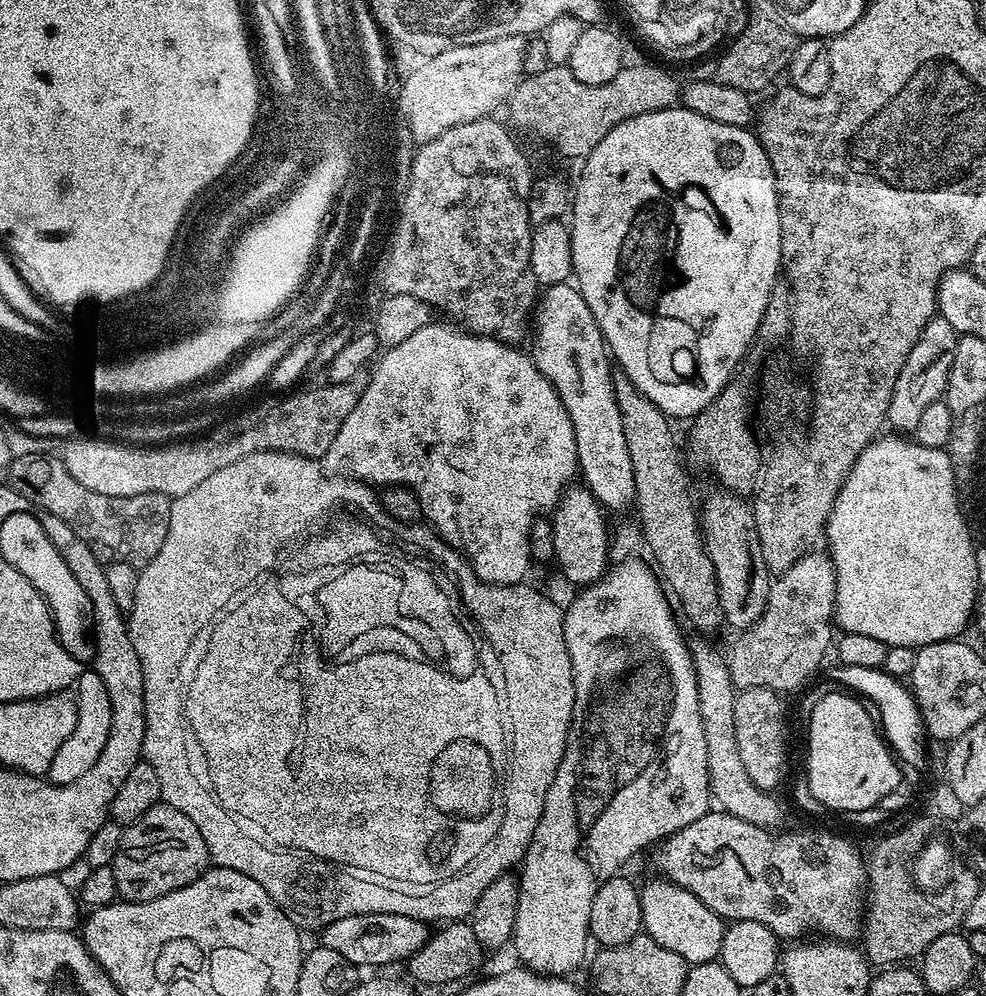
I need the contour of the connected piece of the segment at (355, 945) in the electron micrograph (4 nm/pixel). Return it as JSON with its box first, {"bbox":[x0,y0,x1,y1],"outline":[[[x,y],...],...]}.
{"bbox":[319,913,430,968],"outline":[[[392,913],[358,914],[356,917],[342,918],[341,921],[326,925],[319,933],[319,947],[334,950],[342,954],[350,963],[357,966],[369,964],[372,968],[380,968],[383,964],[406,962],[430,938],[429,925],[414,917]]]}

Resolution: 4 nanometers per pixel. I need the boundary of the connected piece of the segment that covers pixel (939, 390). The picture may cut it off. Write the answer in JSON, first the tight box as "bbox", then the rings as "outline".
{"bbox":[886,314,958,434],"outline":[[[937,314],[930,322],[926,322],[918,342],[914,342],[914,350],[910,350],[902,366],[902,374],[898,374],[898,382],[894,382],[894,392],[890,398],[886,417],[889,425],[901,428],[896,429],[901,433],[908,432],[904,434],[915,433],[918,417],[926,410],[926,406],[943,397],[944,387],[948,384],[950,366],[954,362],[957,339],[958,333],[954,330],[954,326],[950,326],[950,322],[946,322],[944,316]]]}

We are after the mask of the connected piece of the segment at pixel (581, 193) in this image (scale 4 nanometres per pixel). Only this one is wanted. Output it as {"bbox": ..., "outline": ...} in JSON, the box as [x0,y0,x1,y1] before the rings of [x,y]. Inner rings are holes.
{"bbox":[570,106,782,418],"outline":[[[673,106],[650,114],[635,116],[618,126],[614,126],[614,130],[610,130],[610,134],[606,134],[606,138],[602,138],[602,142],[598,142],[598,146],[594,146],[594,150],[583,161],[583,164],[584,169],[580,172],[580,181],[574,184],[574,199],[570,205],[570,217],[572,216],[572,220],[570,219],[572,271],[575,283],[580,289],[582,298],[586,298],[586,306],[590,306],[590,314],[594,314],[594,322],[598,322],[600,333],[604,336],[604,343],[607,344],[611,359],[618,365],[619,371],[624,372],[634,382],[634,386],[638,386],[638,390],[642,390],[642,394],[646,394],[646,398],[650,398],[650,402],[654,402],[654,406],[658,406],[658,410],[662,410],[665,416],[669,418],[675,418],[675,416],[694,417],[703,408],[710,406],[710,402],[714,402],[714,398],[718,398],[720,391],[728,385],[728,381],[736,375],[738,369],[745,363],[744,355],[747,354],[748,347],[754,344],[756,340],[756,331],[762,322],[762,314],[766,310],[770,290],[776,285],[782,272],[780,263],[780,203],[776,197],[776,179],[774,178],[774,170],[770,166],[770,158],[759,139],[748,128],[726,126],[722,122],[714,122],[714,118],[694,114],[694,110],[689,108]]]}

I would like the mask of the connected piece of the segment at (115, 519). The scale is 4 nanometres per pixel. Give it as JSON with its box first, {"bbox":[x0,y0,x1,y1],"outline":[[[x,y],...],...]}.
{"bbox":[7,452,172,569],"outline":[[[24,452],[13,455],[12,465],[8,467],[7,483],[18,494],[22,494],[34,506],[54,514],[94,554],[101,565],[114,562],[126,562],[136,569],[149,564],[162,550],[162,542],[166,542],[166,530],[170,530],[170,506],[172,500],[162,494],[134,494],[133,496],[111,496],[98,494],[98,490],[89,490],[82,486],[70,470],[66,470],[63,459],[59,455],[47,456],[44,452]]]}

